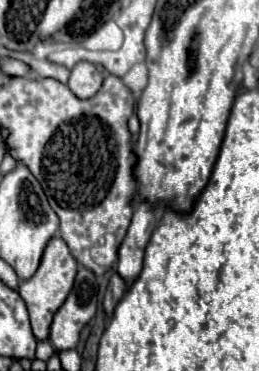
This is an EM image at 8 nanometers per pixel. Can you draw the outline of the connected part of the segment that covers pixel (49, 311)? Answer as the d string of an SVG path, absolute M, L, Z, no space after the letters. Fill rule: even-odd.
M51 237L51 241L47 243L43 257L41 257L41 265L35 271L35 275L27 281L21 283L19 287L19 295L23 297L27 311L29 311L29 319L31 319L31 327L33 327L33 335L37 339L47 339L49 337L49 327L51 327L51 319L55 315L55 311L63 305L63 301L67 299L69 291L73 289L75 283L75 275L77 275L77 261L73 259L67 243L61 237Z

